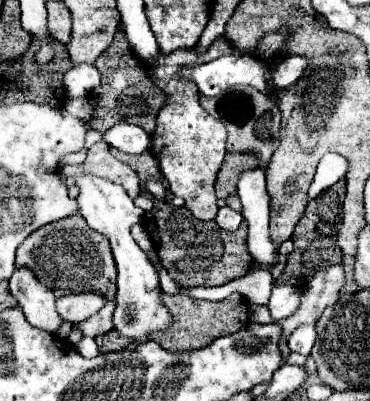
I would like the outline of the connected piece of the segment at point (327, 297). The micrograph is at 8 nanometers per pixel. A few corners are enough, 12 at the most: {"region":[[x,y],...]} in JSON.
{"region":[[342,265],[320,269],[298,311],[282,321],[284,335],[314,325],[344,285]]}

